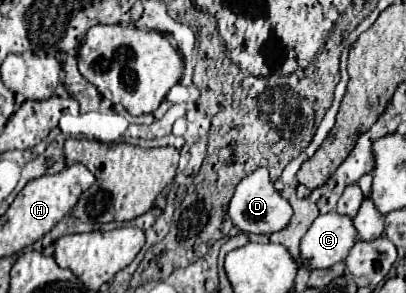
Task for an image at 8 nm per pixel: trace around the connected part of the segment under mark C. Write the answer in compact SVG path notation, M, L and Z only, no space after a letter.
M328 212L318 216L300 244L300 258L308 268L330 268L342 262L356 244L356 228L350 216Z

